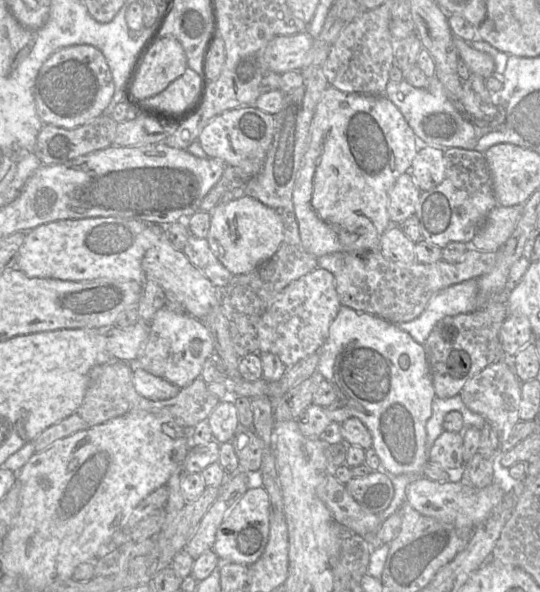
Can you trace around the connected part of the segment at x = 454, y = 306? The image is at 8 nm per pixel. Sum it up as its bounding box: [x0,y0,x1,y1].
[395,279,482,345]

